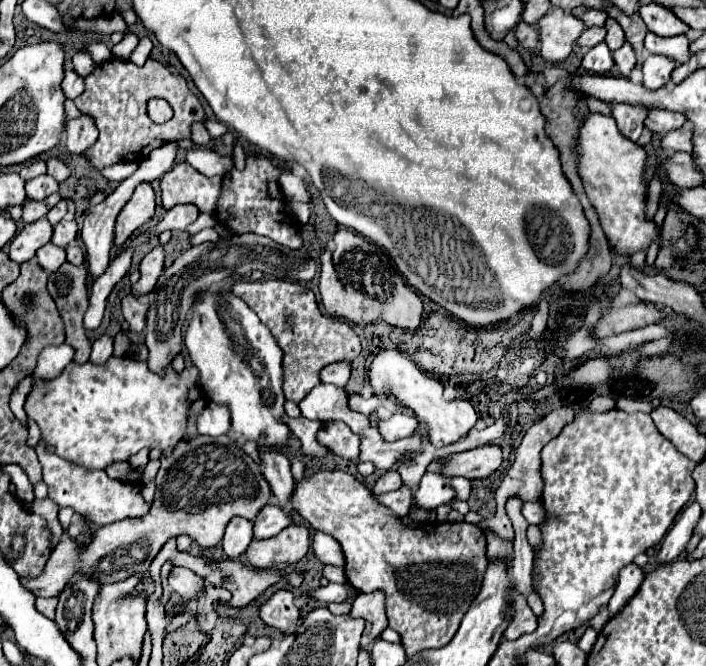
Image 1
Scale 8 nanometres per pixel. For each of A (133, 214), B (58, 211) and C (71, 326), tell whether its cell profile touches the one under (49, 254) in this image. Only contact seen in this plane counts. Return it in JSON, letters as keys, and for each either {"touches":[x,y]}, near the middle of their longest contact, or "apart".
{"A":"apart","B":"apart","C":{"touches":[56,269]}}

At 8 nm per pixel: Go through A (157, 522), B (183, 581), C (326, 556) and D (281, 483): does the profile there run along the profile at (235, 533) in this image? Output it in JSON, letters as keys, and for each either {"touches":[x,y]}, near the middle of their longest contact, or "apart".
{"A":{"touches":[230,520]},"B":"apart","C":"apart","D":"apart"}

